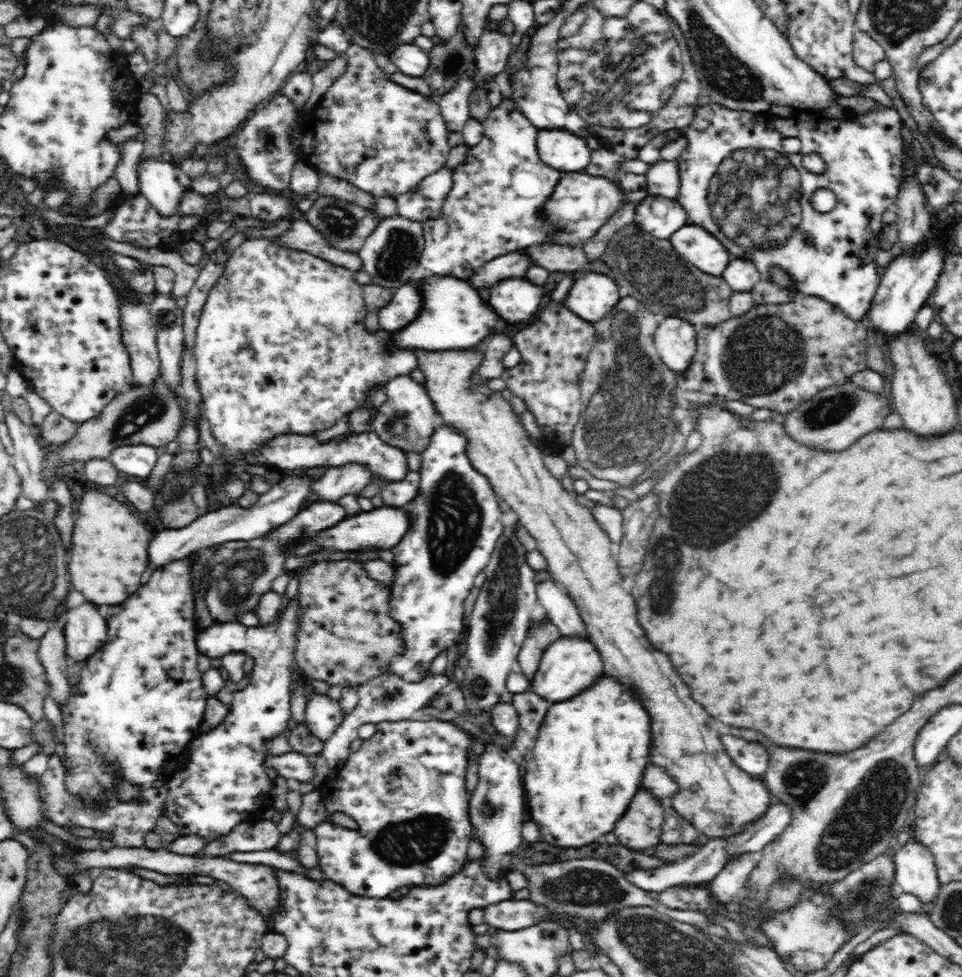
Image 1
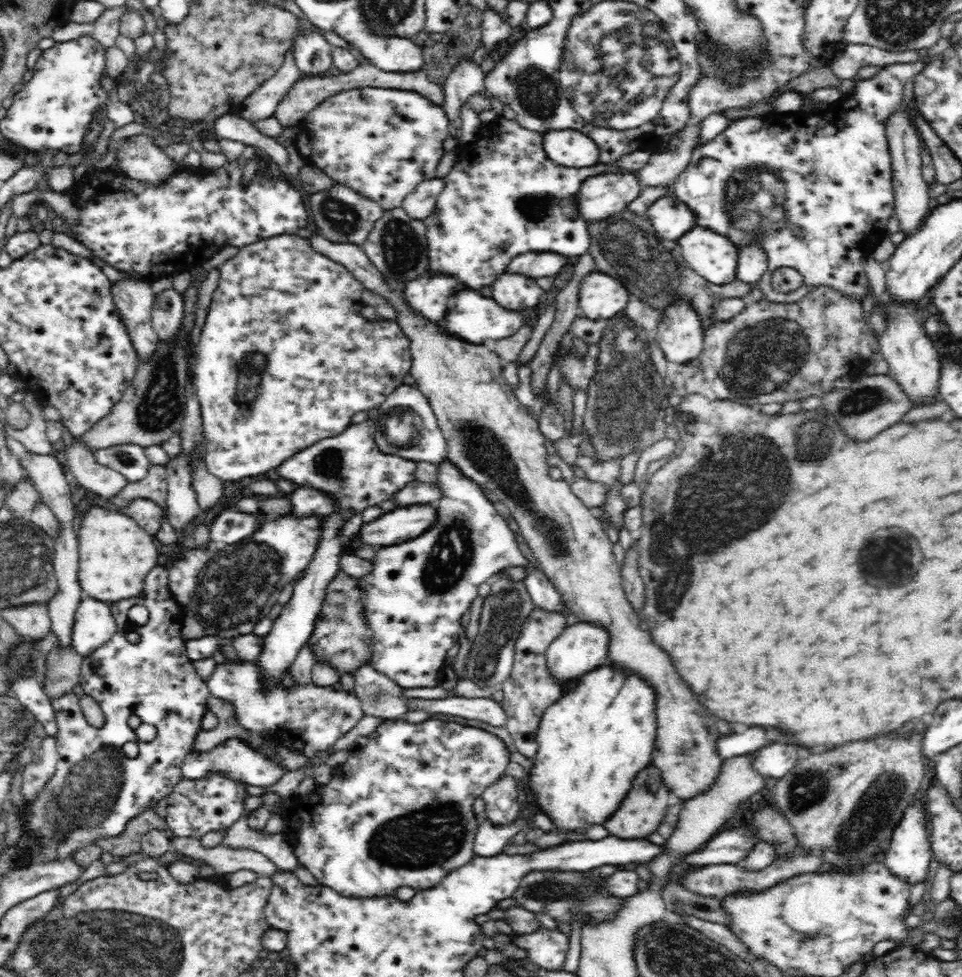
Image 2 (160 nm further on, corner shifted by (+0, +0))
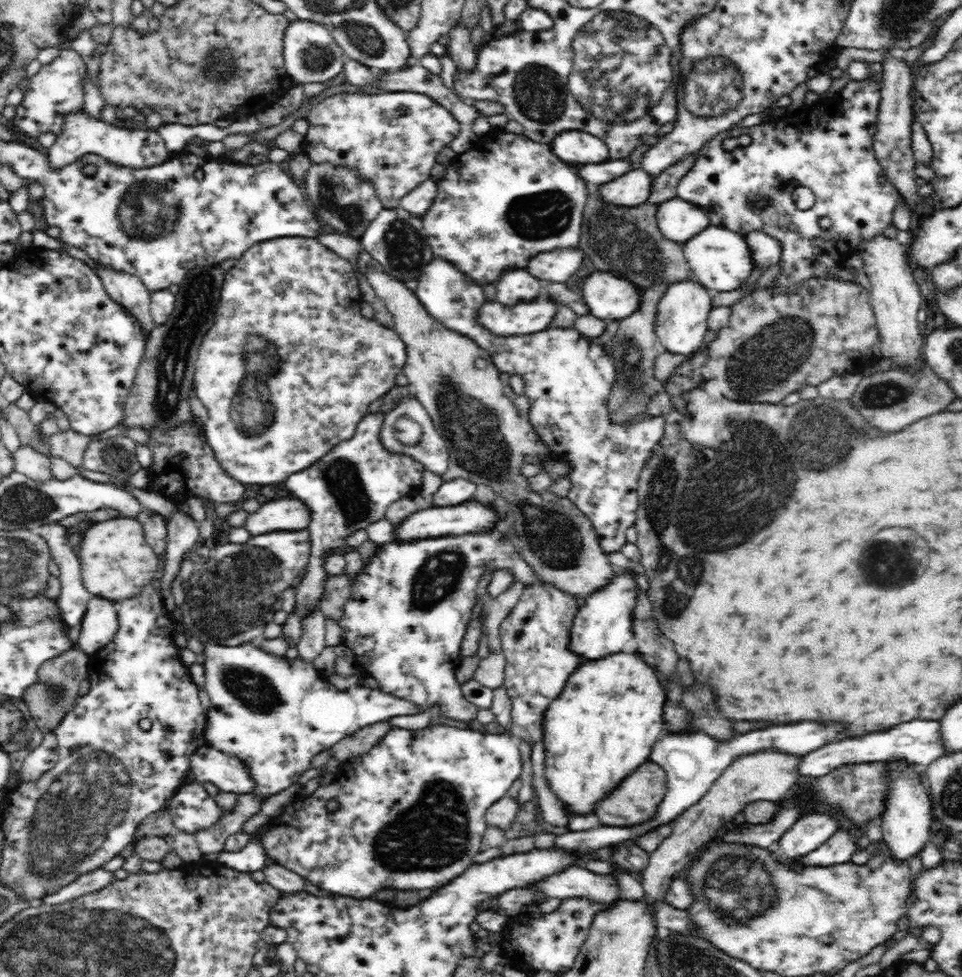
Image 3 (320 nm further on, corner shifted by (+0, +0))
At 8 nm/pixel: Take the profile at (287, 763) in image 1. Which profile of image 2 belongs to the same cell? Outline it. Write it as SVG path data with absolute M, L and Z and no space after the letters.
M236 737L225 740L222 744L207 751L190 751L182 762L182 776L186 779L202 778L208 771L222 770L224 774L231 778L239 779L239 782L246 782L248 786L270 786L276 784L282 775L286 773L286 768L277 762L272 762L269 757L252 750L248 744L244 744Z

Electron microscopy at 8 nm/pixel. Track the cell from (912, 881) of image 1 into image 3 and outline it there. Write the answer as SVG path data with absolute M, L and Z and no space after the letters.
M904 759L890 766L890 793L887 794L886 809L881 818L881 833L884 842L890 848L890 856L897 862L908 864L913 857L920 855L931 837L931 790L924 786L922 775L922 769Z

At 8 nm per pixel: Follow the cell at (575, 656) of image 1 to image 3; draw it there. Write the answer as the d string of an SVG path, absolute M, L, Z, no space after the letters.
M617 571L611 583L599 592L592 593L587 600L580 602L572 630L570 630L569 650L582 660L598 660L608 655L624 651L634 641L632 612L636 604L638 585L630 571Z

